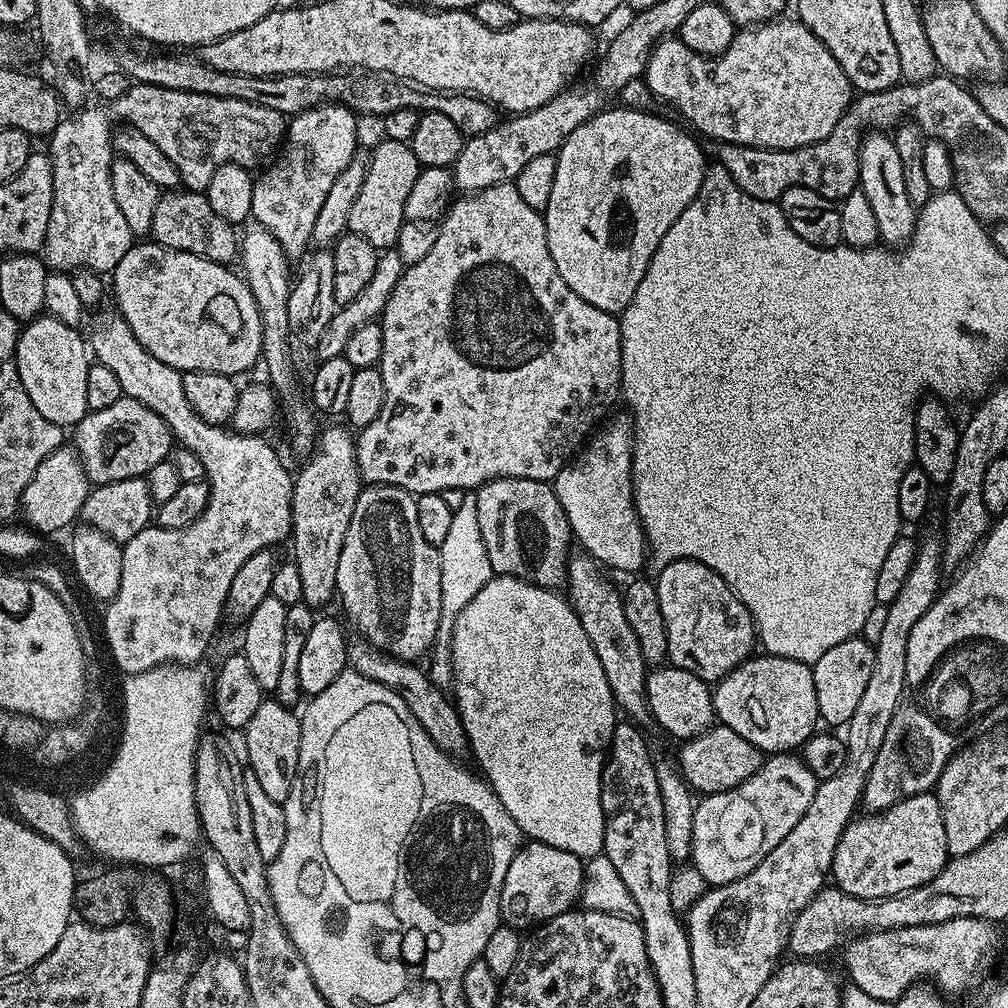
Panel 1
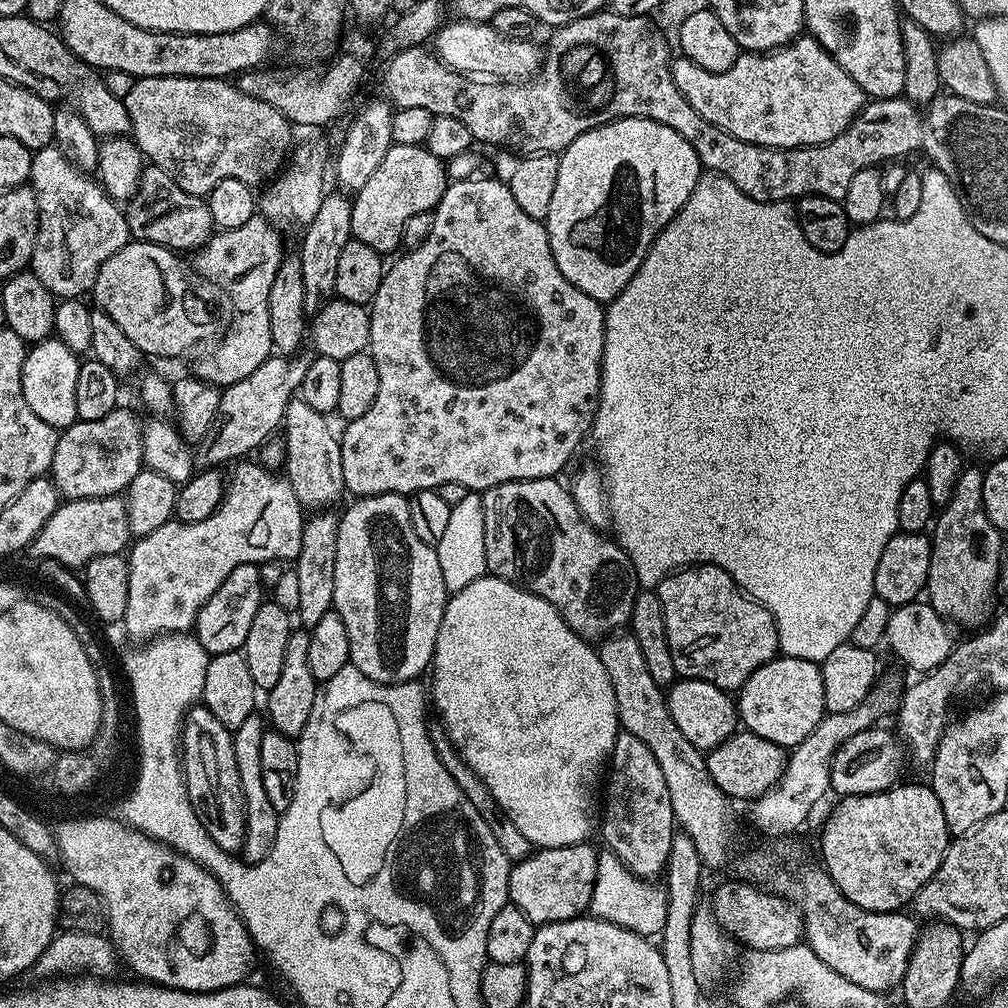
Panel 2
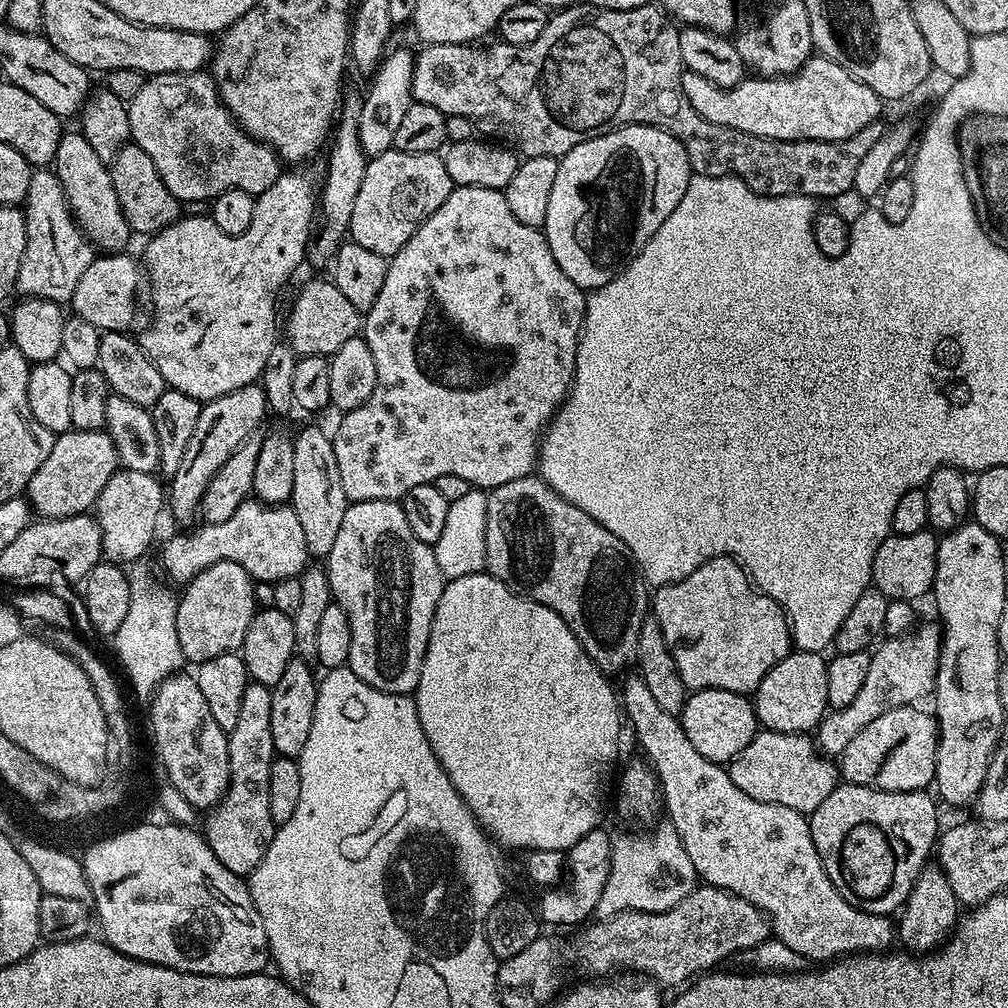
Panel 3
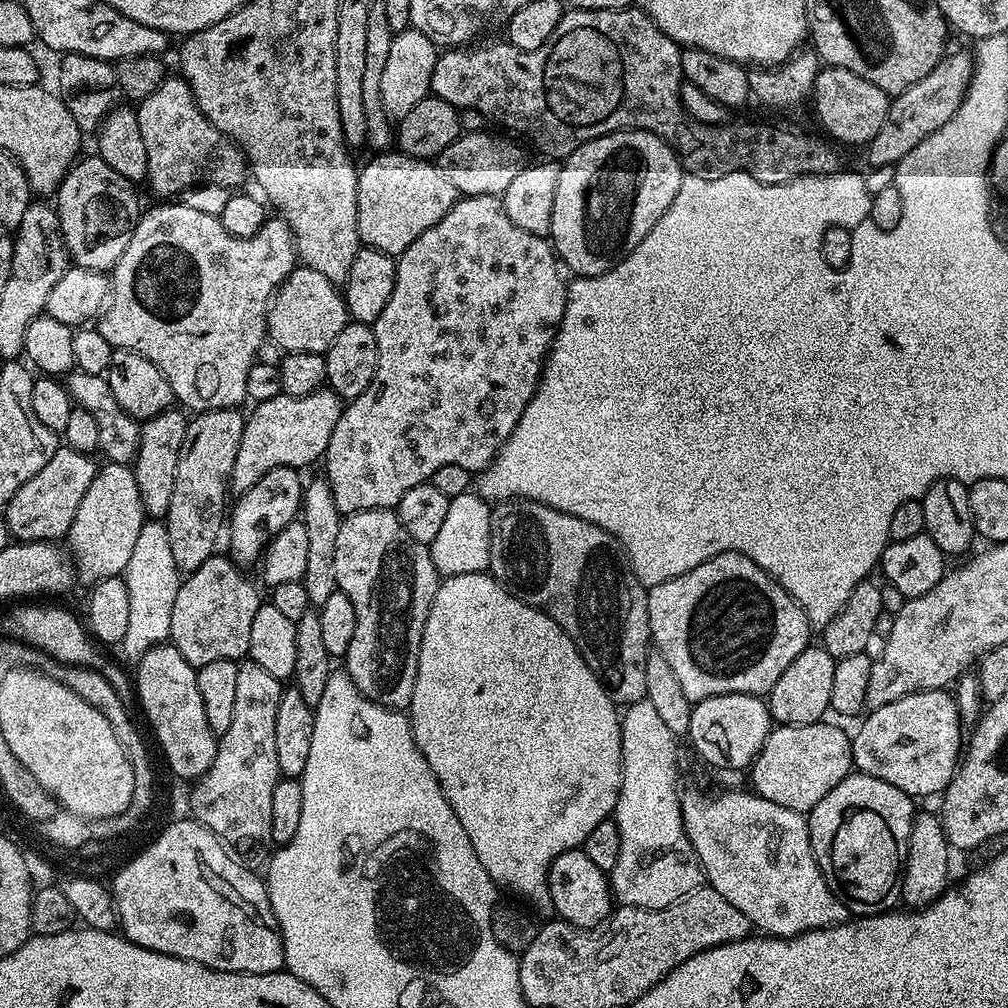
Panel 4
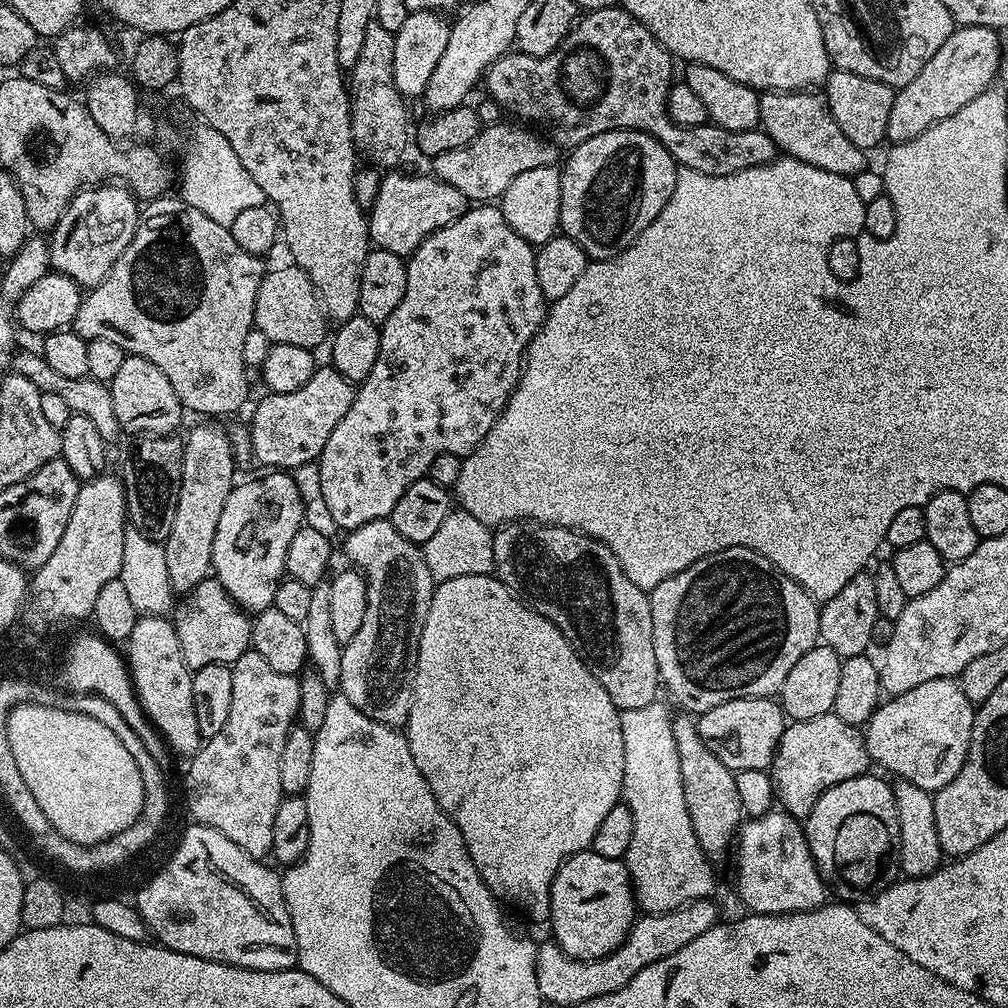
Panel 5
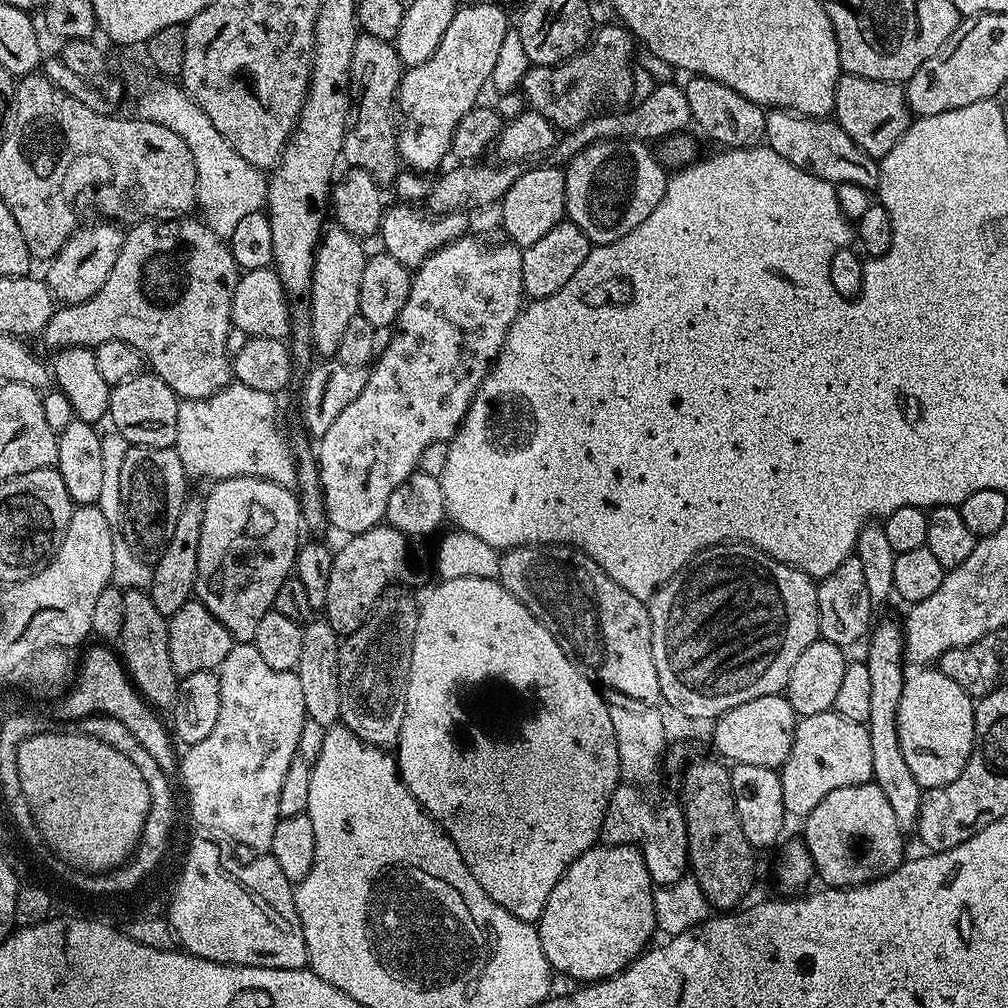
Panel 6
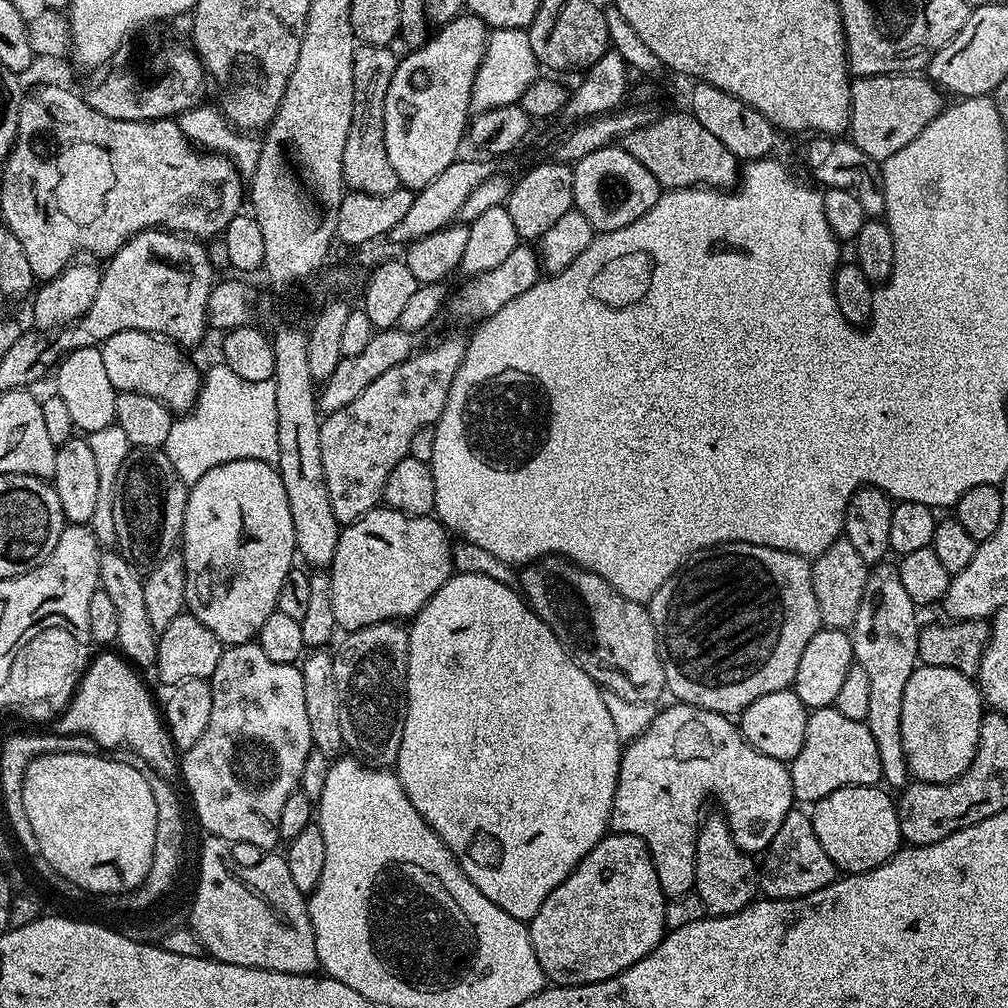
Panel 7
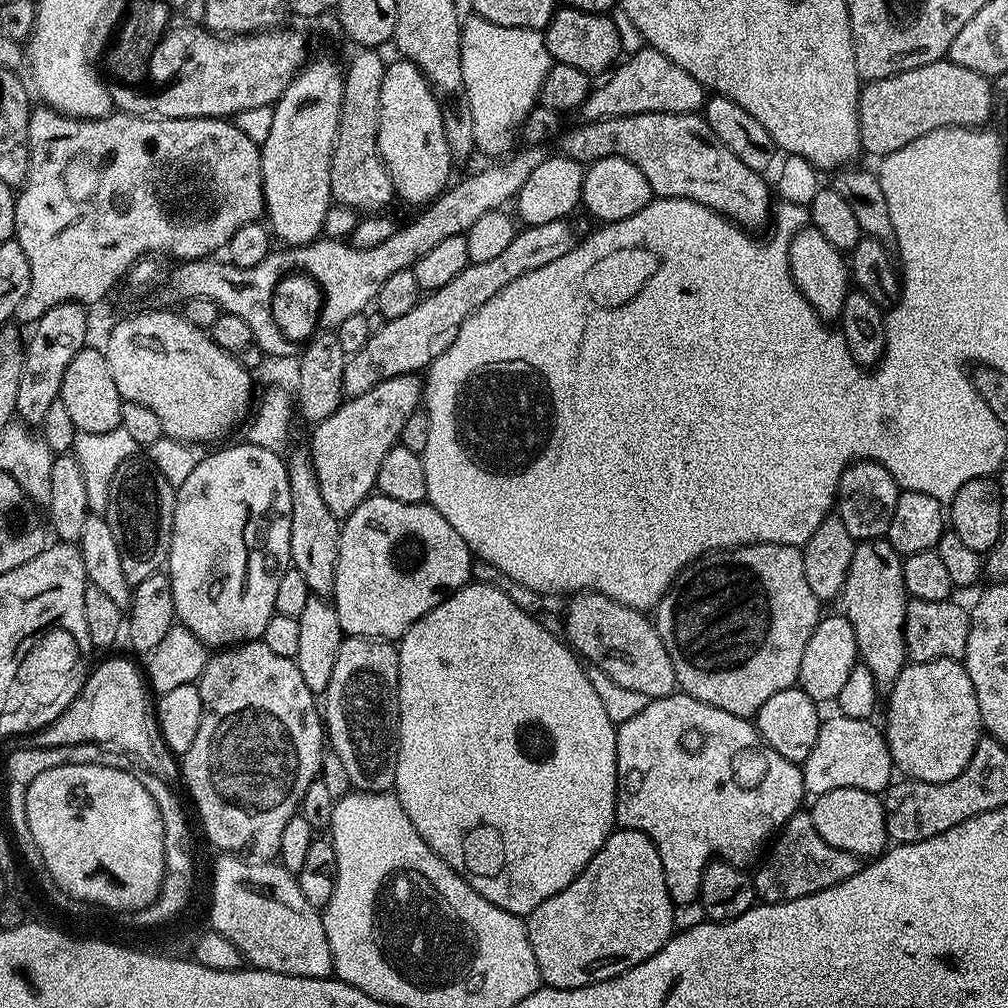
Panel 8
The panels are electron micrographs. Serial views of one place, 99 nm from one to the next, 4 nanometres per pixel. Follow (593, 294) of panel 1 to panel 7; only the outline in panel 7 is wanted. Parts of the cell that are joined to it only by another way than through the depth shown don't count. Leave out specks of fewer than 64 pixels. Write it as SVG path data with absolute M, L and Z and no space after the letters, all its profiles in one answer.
M609 146L586 154L586 158L576 161L572 177L574 208L586 216L597 233L630 226L630 222L642 218L642 214L646 214L646 210L650 210L650 206L654 206L662 194L654 174L650 174L650 170L646 170L646 166L642 166L642 162L638 162L638 158L634 158L634 154L622 146Z

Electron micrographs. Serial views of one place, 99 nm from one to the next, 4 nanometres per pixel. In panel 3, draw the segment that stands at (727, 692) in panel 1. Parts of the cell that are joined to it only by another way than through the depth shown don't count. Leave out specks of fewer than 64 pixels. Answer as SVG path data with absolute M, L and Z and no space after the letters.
M793 650L789 652L778 666L774 666L762 678L762 682L756 687L754 693L754 707L756 719L767 731L770 732L802 732L811 733L819 725L829 711L826 698L826 674L828 673L828 660L818 652L802 652Z

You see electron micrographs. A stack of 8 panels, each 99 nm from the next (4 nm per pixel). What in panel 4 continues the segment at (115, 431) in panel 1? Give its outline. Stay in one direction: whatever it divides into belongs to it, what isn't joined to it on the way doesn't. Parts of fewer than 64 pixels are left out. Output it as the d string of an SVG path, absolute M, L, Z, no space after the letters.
M67 446L57 447L54 458L50 458L50 462L46 462L46 466L42 466L42 470L34 474L34 478L30 478L20 487L14 494L14 498L10 498L10 502L2 510L2 519L8 524L9 533L20 542L25 540L63 541L74 522L74 514L78 514L78 506L82 503L86 490L90 490L90 482L94 482L96 477L98 464L92 459L93 457L87 452L79 452Z

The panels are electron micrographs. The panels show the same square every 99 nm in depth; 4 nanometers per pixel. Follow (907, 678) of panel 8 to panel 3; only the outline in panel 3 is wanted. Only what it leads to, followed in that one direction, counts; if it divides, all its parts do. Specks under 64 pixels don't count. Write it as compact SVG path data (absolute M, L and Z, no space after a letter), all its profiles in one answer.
M905 706L886 710L886 714L878 714L870 726L858 730L854 738L846 746L846 750L838 757L838 772L847 783L858 786L881 788L887 792L918 792L927 789L936 778L936 742L938 725L931 715L928 716L920 706Z

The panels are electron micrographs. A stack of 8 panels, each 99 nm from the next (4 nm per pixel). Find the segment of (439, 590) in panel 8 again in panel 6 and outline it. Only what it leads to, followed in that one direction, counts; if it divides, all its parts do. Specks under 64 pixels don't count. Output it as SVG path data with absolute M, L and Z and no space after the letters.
M381 522L375 528L357 536L348 536L345 544L335 549L326 586L326 602L322 609L329 626L337 634L359 630L370 609L389 587L408 568L408 544L404 533Z

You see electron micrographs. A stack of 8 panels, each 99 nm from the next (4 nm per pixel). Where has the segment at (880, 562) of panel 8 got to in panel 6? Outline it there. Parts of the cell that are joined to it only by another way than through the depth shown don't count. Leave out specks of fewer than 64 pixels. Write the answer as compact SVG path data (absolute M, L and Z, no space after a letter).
M884 620L871 629L867 637L868 656L866 663L870 670L870 718L868 719L868 733L870 734L870 751L872 758L872 780L886 794L886 799L890 802L890 807L894 810L894 818L898 818L900 831L905 834L915 833L916 823L918 822L918 810L922 806L922 798L925 789L921 788L918 778L914 778L910 766L906 766L906 757L902 754L902 742L898 742L898 702L902 702L902 686L906 679L904 664L906 657L904 654L904 629L899 623L892 620Z

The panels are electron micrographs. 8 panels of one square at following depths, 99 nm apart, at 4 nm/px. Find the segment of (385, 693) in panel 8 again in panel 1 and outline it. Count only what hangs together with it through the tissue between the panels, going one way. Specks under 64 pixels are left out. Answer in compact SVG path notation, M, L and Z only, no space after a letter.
M373 484L360 489L349 530L342 542L338 563L336 593L346 615L352 619L359 635L377 652L393 660L419 661L420 655L438 640L442 610L442 574L437 545L422 538L418 527L416 496L398 486Z

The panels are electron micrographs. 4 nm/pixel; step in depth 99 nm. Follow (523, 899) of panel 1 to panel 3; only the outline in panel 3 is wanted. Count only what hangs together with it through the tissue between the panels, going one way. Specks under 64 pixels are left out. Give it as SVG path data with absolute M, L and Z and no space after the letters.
M603 827L590 830L590 834L578 838L578 842L574 842L574 846L567 849L566 885L568 884L568 888L552 886L541 891L544 893L540 896L538 916L545 925L576 924L575 926L580 926L589 919L588 915L591 917L595 913L598 898L602 894L602 886L606 886L606 878L610 874L612 857L612 842L609 833L606 834L604 831Z

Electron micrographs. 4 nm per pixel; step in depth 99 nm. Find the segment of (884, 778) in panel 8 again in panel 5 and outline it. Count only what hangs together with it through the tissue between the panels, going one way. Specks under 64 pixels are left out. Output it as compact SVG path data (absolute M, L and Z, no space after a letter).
M830 711L818 718L791 721L785 727L770 765L770 775L779 807L790 816L803 818L827 788L863 776L869 768L863 731L857 725L842 722Z

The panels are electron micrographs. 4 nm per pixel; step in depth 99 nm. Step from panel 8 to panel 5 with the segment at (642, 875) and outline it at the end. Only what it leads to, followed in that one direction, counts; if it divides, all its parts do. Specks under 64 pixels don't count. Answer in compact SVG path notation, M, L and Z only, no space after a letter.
M585 850L565 860L552 880L552 892L548 895L550 906L551 939L567 956L575 960L597 960L610 954L628 937L628 931L638 919L636 893L632 890L632 879L628 865L623 859L602 858L602 854Z

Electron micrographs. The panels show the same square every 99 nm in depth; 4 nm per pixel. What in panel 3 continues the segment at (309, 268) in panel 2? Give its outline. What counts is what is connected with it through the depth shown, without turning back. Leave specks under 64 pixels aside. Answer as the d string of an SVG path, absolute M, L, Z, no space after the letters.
M358 95L343 101L342 115L334 128L334 137L330 142L328 154L328 173L322 176L322 187L318 192L318 212L324 221L319 221L314 235L310 240L310 247L306 253L309 261L324 264L335 261L336 251L345 243L350 226L350 214L354 214L354 198L358 198L358 189L362 186L362 178L366 174L369 157L362 150L362 142L358 138L358 124L362 114L363 99Z

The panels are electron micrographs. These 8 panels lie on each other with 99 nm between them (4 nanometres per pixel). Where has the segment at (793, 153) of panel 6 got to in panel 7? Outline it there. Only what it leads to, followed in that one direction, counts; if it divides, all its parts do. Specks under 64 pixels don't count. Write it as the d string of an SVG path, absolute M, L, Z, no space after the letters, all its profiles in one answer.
M820 134L809 140L812 141L809 142L804 156L808 159L809 170L812 171L811 179L824 188L837 188L854 194L854 198L862 202L865 217L883 217L884 207L889 207L890 202L884 196L884 173L881 165L866 154L862 154L862 150L858 150L858 146L853 144L851 139Z

